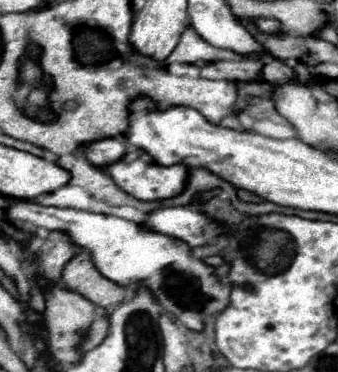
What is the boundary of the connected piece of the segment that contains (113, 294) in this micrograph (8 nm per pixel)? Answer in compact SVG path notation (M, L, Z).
M82 250L80 254L76 254L64 268L60 282L70 288L80 292L82 296L88 296L90 302L94 302L96 306L102 308L110 308L116 306L124 300L124 294L128 288L104 278L98 268L94 266L90 252Z

